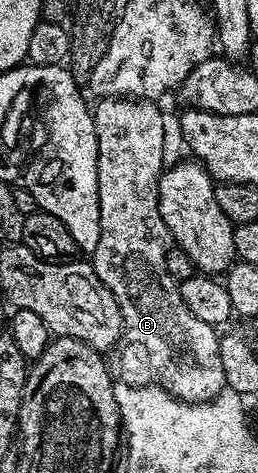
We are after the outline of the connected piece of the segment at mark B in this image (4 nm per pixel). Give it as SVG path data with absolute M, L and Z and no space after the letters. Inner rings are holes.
M129 97L105 98L94 103L93 117L95 119L95 131L97 132L97 148L99 149L97 172L99 173L101 240L97 240L97 248L93 255L93 265L95 267L95 275L99 277L101 284L105 284L105 288L109 288L109 292L113 292L123 317L123 336L117 347L117 355L119 354L118 381L124 382L126 386L162 386L164 390L168 390L173 397L181 402L210 402L211 399L217 397L225 389L227 384L225 372L221 372L220 335L217 333L216 327L205 324L205 320L197 320L197 316L193 316L193 312L189 312L189 308L185 308L185 304L181 300L179 282L177 278L174 278L167 271L167 249L172 249L173 243L169 228L165 224L165 220L161 220L161 212L159 211L159 175L165 169L163 161L163 149L165 148L164 111L162 109L158 110L155 106L158 105L154 101Z

